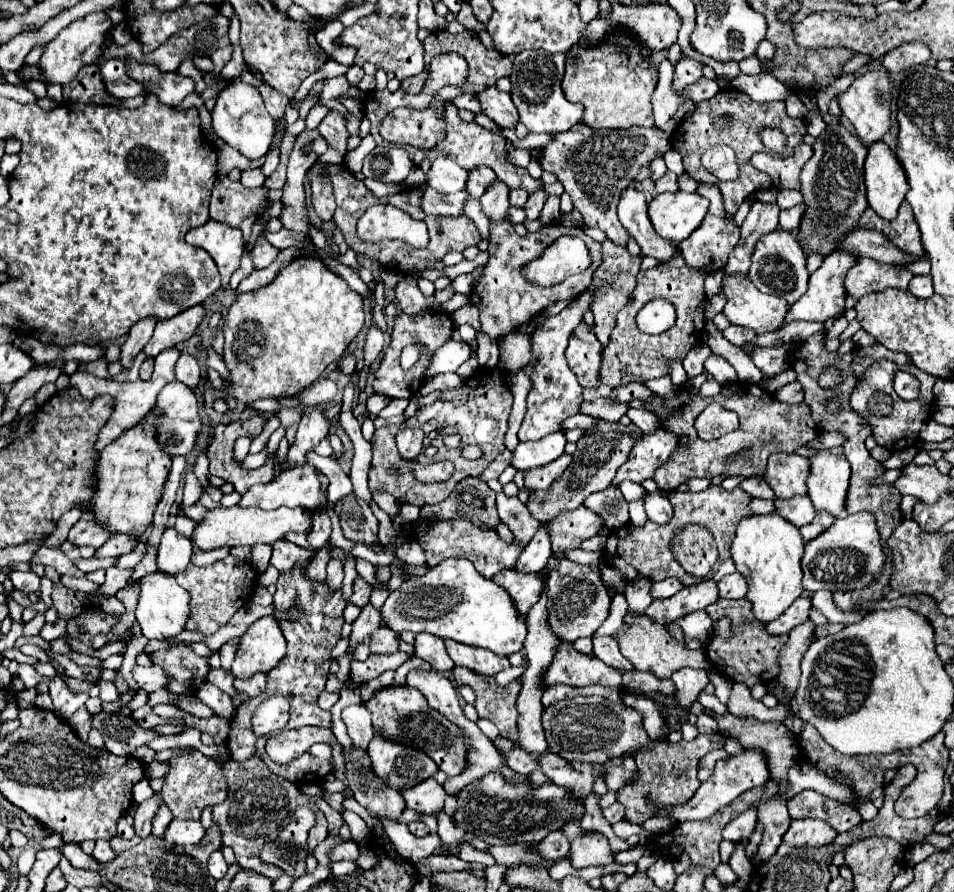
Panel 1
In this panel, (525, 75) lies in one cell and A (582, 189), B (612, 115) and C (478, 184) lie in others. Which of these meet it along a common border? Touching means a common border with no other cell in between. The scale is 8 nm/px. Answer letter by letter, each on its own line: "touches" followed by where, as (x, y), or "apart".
A: touches (567, 130)
B: touches (564, 93)
C: apart

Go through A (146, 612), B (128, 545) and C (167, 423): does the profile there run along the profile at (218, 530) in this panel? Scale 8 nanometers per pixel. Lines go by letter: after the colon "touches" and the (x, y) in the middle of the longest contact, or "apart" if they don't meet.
A: apart
B: apart
C: apart

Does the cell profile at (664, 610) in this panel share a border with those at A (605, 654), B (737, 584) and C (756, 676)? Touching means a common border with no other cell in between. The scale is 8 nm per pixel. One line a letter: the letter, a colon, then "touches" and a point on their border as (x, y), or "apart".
A: apart
B: touches (718, 591)
C: touches (711, 602)

